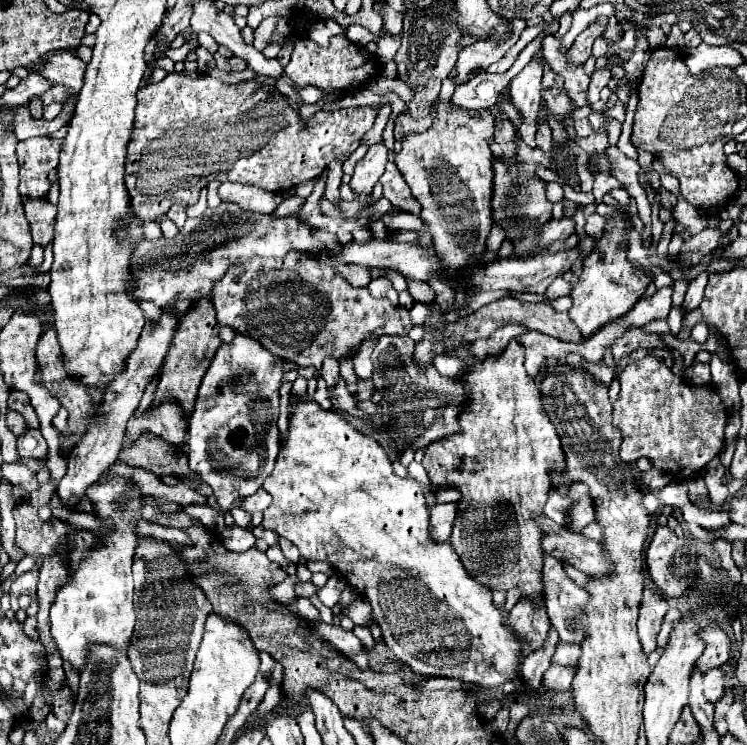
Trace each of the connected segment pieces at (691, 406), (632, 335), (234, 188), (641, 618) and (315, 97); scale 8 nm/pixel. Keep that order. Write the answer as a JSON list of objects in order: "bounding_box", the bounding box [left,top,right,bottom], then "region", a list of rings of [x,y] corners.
[{"bounding_box":[612,354,728,479],"region":[[[648,354],[640,361],[630,361],[620,373],[620,397],[614,403],[612,421],[622,433],[620,459],[630,463],[648,457],[654,467],[674,479],[698,475],[722,449],[728,409],[712,385],[691,385],[674,377],[662,359]]]},{"bounding_box":[612,329,664,359],"region":[[[634,329],[634,331],[628,331],[624,333],[612,347],[612,355],[614,359],[620,359],[624,355],[630,355],[634,349],[638,347],[644,347],[644,349],[652,349],[652,347],[664,347],[660,335],[646,335],[642,333],[640,329]]]},{"bounding_box":[218,183,282,213],"region":[[[222,183],[218,195],[222,201],[236,203],[240,209],[252,213],[272,213],[282,201],[280,193],[270,193],[260,187],[240,185],[240,183]]]},{"bounding_box":[638,589,668,655],"region":[[[644,589],[642,605],[638,607],[638,637],[646,655],[650,655],[656,649],[656,635],[660,631],[666,611],[668,601],[660,593]]]},{"bounding_box":[300,85,322,104],"region":[[[306,85],[306,87],[302,87],[300,91],[302,91],[300,93],[302,100],[307,104],[317,102],[322,96],[322,89],[318,89],[316,85]]]}]

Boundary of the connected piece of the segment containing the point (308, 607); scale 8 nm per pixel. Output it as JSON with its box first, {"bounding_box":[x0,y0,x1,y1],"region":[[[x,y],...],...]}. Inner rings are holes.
{"bounding_box":[292,597,318,621],"region":[[[298,597],[298,599],[294,601],[292,609],[298,611],[302,617],[306,617],[306,619],[310,619],[310,621],[316,621],[316,619],[318,619],[318,609],[316,609],[316,607],[312,605],[312,601],[306,599],[306,597]]]}

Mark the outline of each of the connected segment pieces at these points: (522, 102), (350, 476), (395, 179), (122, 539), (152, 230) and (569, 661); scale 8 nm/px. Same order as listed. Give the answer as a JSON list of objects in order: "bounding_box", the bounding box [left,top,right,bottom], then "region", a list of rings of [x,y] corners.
[{"bounding_box":[508,53,542,149],"region":[[[540,53],[510,81],[508,95],[512,105],[518,109],[522,123],[516,127],[516,137],[530,145],[532,149],[536,147],[534,135],[536,135],[536,123],[542,107],[542,97],[540,97],[540,79],[542,79],[542,65],[538,63]]]},{"bounding_box":[262,395,520,689],"region":[[[290,395],[290,415],[288,415],[288,433],[286,437],[282,437],[280,441],[280,453],[278,453],[278,461],[274,465],[274,471],[270,473],[270,477],[266,477],[266,481],[262,483],[262,487],[272,495],[272,505],[264,511],[264,519],[262,519],[262,527],[274,531],[276,535],[292,541],[300,555],[308,561],[326,561],[330,563],[346,581],[348,585],[356,587],[364,597],[368,597],[370,605],[372,605],[372,615],[378,621],[380,629],[382,629],[382,639],[386,641],[386,645],[390,647],[392,655],[400,661],[404,661],[412,671],[422,673],[422,675],[448,675],[448,677],[458,677],[462,681],[472,681],[478,683],[484,689],[492,689],[498,685],[504,685],[508,681],[520,681],[520,673],[516,671],[516,667],[520,665],[520,641],[516,639],[516,635],[512,631],[506,629],[504,625],[504,617],[502,611],[494,607],[492,603],[492,591],[486,585],[476,583],[466,569],[462,567],[458,555],[454,553],[454,549],[450,547],[450,543],[434,543],[428,537],[428,505],[426,505],[426,497],[424,497],[424,487],[414,481],[414,479],[400,479],[394,473],[392,461],[388,459],[386,451],[382,449],[382,445],[372,437],[366,435],[358,429],[354,429],[340,411],[324,411],[316,401],[308,401],[308,399],[296,399],[294,395]]]},{"bounding_box":[380,161,420,215],"region":[[[392,161],[386,163],[386,171],[384,171],[384,175],[380,177],[380,183],[384,185],[384,197],[386,197],[394,207],[398,207],[400,211],[410,211],[410,213],[418,215],[420,205],[418,205],[416,199],[412,197],[406,181],[402,179],[402,175],[398,173],[398,167],[396,167]]]},{"bounding_box":[50,477,142,673],"region":[[[110,477],[106,483],[93,483],[86,490],[86,497],[96,505],[96,513],[102,517],[112,517],[116,523],[116,531],[100,533],[104,545],[96,545],[96,553],[86,559],[78,571],[66,581],[62,589],[56,593],[56,601],[50,609],[50,635],[52,641],[64,661],[80,673],[86,667],[90,647],[94,643],[106,643],[112,649],[128,651],[130,639],[134,635],[134,583],[132,583],[132,557],[136,547],[136,521],[142,517],[140,513],[140,497],[138,487],[122,477]]]},{"bounding_box":[144,221,162,241],"region":[[[144,221],[144,237],[146,237],[148,241],[158,241],[158,239],[162,239],[160,223],[158,223],[158,221]]]},{"bounding_box":[552,641,580,665],"region":[[[560,641],[556,651],[554,651],[552,663],[558,663],[558,665],[576,665],[578,657],[580,657],[580,645],[578,643],[562,643]]]}]

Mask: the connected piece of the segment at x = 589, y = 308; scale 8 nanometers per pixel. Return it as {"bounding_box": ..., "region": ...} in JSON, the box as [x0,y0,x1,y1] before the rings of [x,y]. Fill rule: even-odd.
{"bounding_box":[568,217,652,339],"region":[[[606,217],[606,227],[604,227],[606,235],[600,237],[598,245],[584,259],[582,275],[572,285],[572,291],[570,291],[572,307],[568,315],[570,315],[570,321],[580,329],[584,339],[588,339],[608,321],[628,313],[630,307],[644,295],[648,283],[652,281],[652,277],[646,275],[640,267],[632,267],[626,261],[626,249],[618,249],[618,245],[626,239],[626,227],[628,223],[624,223],[622,219]]]}

